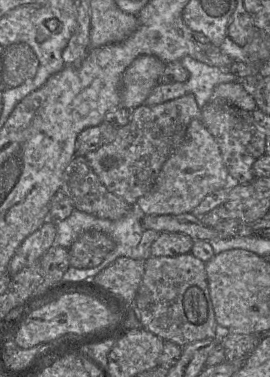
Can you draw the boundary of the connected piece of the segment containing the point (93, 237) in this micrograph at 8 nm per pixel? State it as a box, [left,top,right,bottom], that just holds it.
[69,229,115,269]

